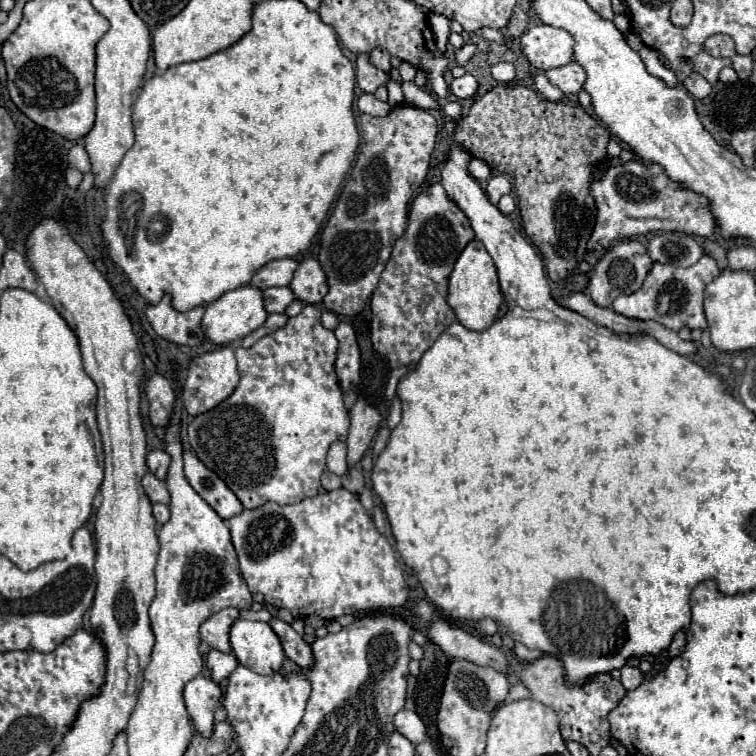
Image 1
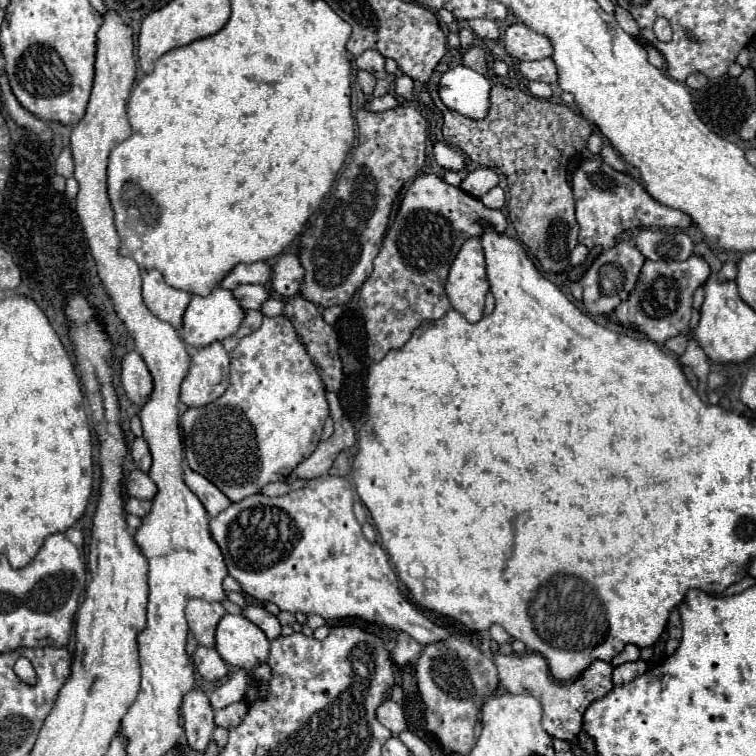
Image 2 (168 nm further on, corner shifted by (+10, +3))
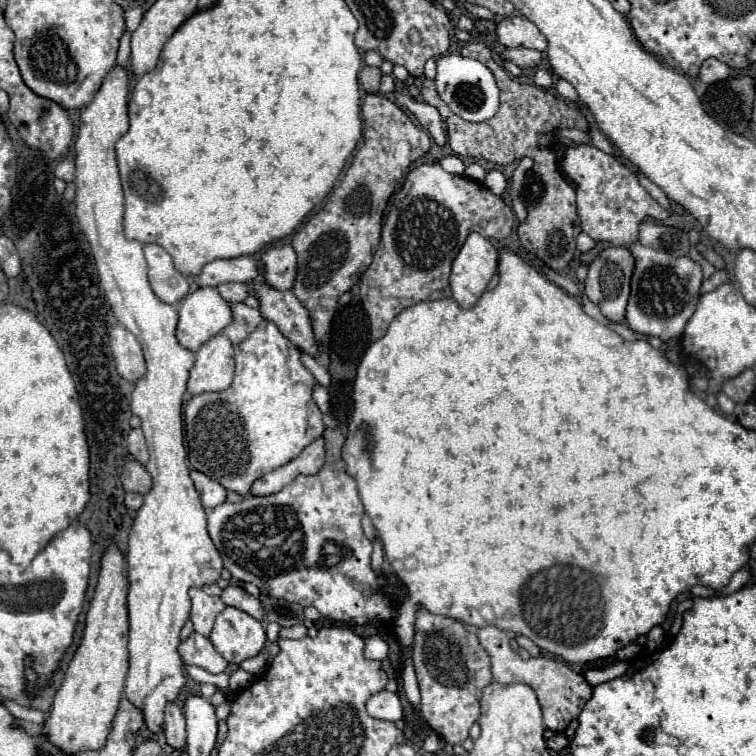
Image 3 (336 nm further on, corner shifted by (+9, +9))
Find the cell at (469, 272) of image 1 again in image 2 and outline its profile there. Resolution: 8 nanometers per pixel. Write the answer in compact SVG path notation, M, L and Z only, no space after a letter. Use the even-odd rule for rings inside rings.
M473 237L463 243L451 263L445 293L455 311L459 311L469 323L477 323L483 317L487 291L489 283L485 275L483 249L479 239Z

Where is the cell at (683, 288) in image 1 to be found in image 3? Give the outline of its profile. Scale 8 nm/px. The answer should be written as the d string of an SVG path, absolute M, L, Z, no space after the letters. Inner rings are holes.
M640 243L630 245L634 255L634 275L632 275L632 293L626 309L626 321L632 331L640 335L654 335L662 341L678 339L684 331L684 325L696 311L702 285L702 267L690 257L672 257L664 251L654 251Z

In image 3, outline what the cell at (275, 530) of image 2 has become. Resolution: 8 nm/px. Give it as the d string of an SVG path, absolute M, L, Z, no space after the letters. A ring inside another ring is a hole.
M324 467L316 475L302 475L286 485L280 493L268 497L248 497L240 503L222 503L208 513L208 533L220 551L224 567L234 579L254 583L262 591L262 573L276 573L264 581L264 591L272 597L300 603L302 607L316 607L322 617L340 623L366 623L366 621L392 621L396 617L394 605L386 595L378 595L378 585L384 585L384 577L378 577L370 567L372 543L366 539L360 519L364 507L356 489L356 481L346 471L332 471ZM326 551L340 551L342 557L334 567L320 567Z

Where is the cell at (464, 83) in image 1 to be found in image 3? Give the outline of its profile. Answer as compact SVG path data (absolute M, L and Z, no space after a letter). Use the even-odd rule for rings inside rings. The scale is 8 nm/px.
M442 55L436 59L438 75L436 87L442 101L464 121L486 121L498 111L498 85L492 71L476 59L468 59L462 55Z

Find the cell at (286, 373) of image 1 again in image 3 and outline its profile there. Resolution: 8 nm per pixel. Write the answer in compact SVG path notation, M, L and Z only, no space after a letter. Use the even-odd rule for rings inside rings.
M266 323L266 327L256 329L244 343L236 345L234 357L236 373L228 389L218 393L200 393L186 403L186 443L188 459L196 471L210 475L210 479L218 479L218 483L228 491L248 495L250 485L258 477L286 465L290 459L296 459L304 447L318 439L324 431L324 423L322 413L312 399L312 387L316 383L314 375L302 365L298 347L290 343L274 323Z

